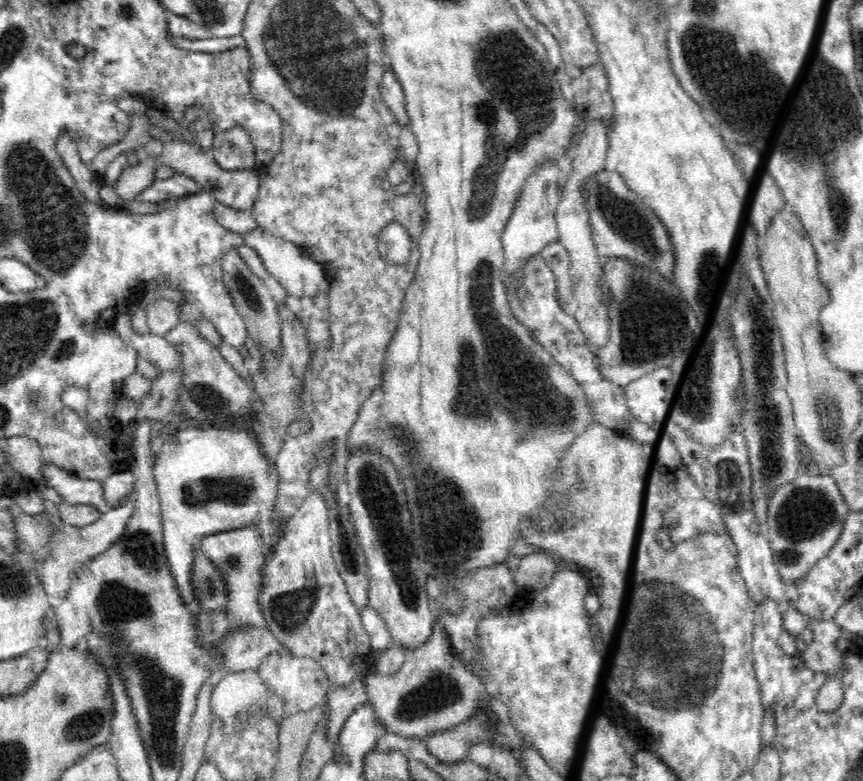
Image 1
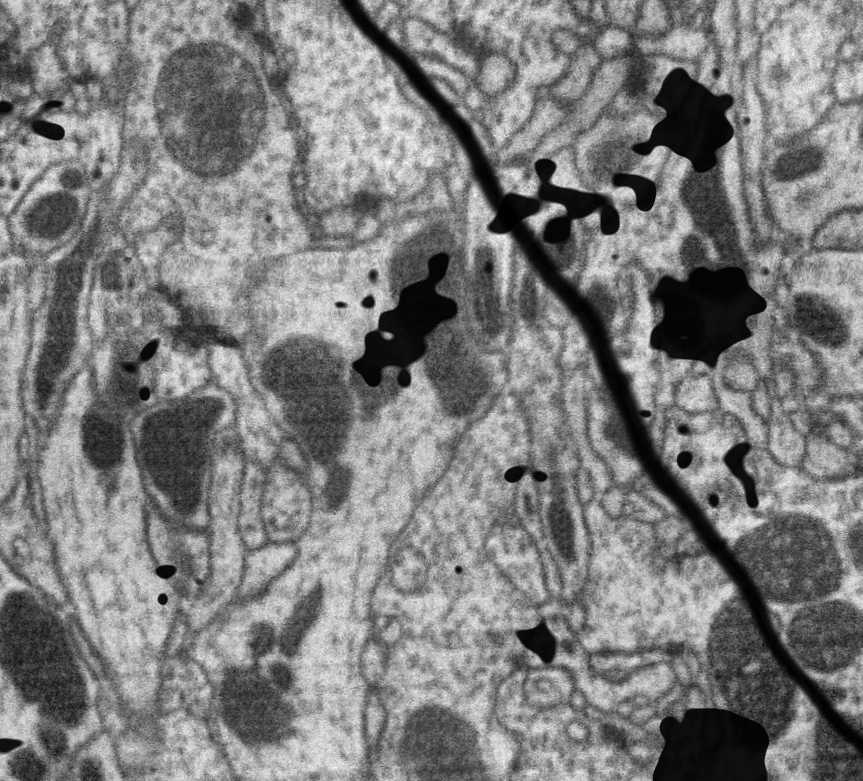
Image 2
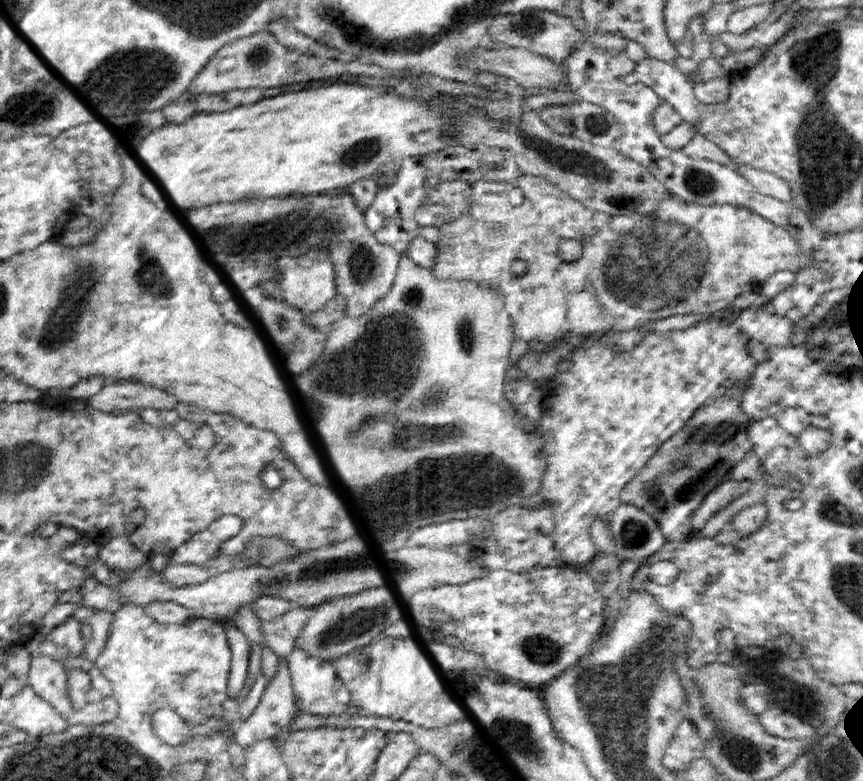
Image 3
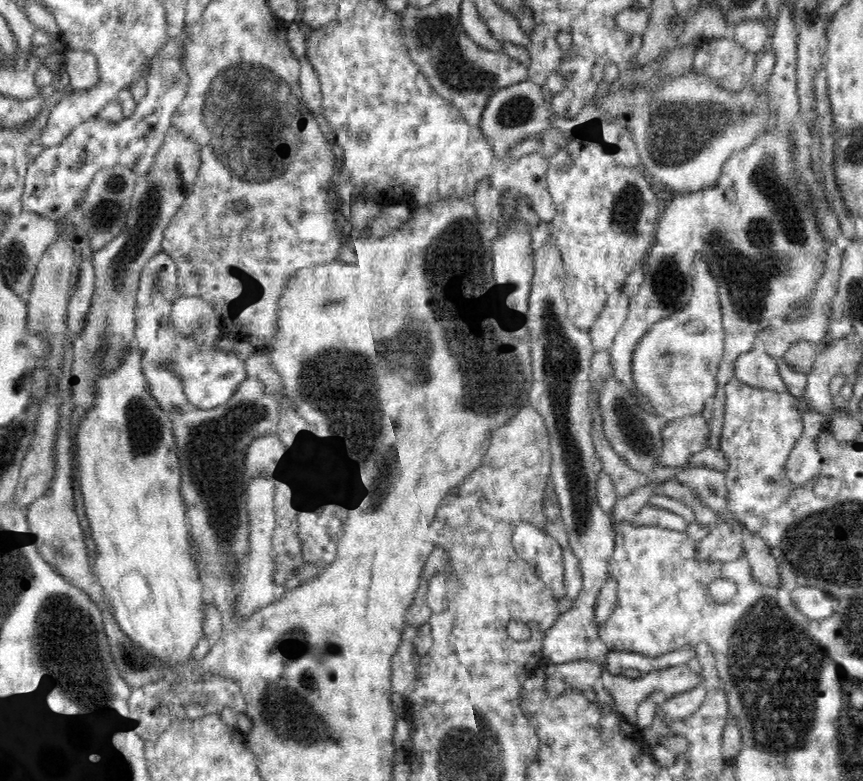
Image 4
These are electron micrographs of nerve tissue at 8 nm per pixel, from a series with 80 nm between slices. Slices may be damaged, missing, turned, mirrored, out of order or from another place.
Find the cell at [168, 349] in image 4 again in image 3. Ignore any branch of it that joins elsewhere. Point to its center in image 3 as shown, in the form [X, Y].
[390, 219]

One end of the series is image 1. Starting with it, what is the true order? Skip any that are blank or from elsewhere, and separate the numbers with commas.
1, 2, 4, 3

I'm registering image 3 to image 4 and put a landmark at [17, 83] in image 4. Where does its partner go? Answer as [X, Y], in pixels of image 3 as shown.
[696, 27]

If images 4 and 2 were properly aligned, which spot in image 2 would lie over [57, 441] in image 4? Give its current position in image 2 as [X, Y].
[16, 438]

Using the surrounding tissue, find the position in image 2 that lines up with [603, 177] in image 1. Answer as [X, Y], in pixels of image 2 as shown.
[191, 599]

